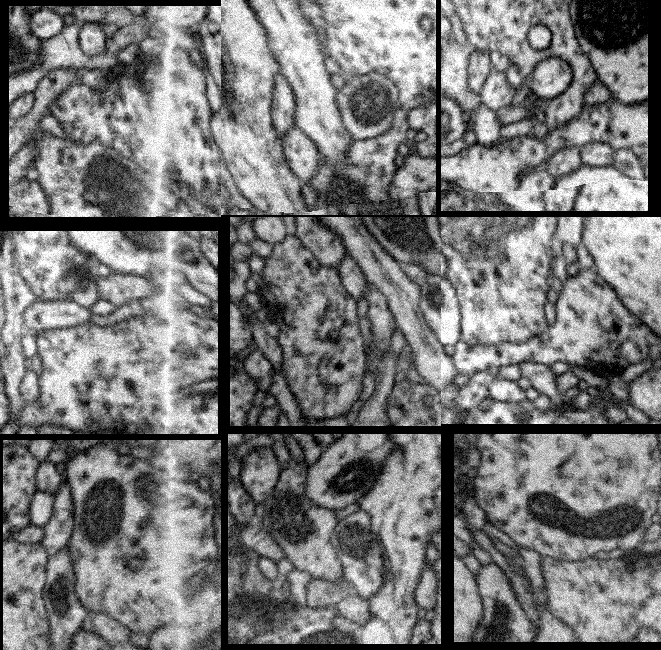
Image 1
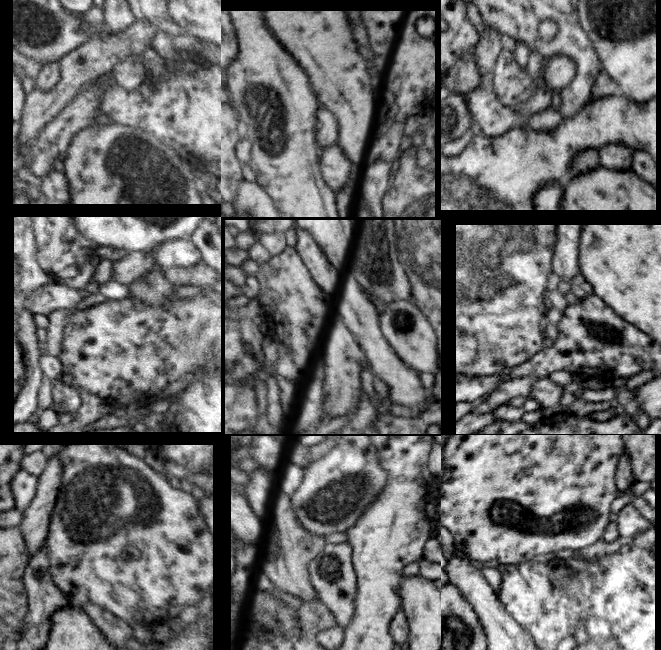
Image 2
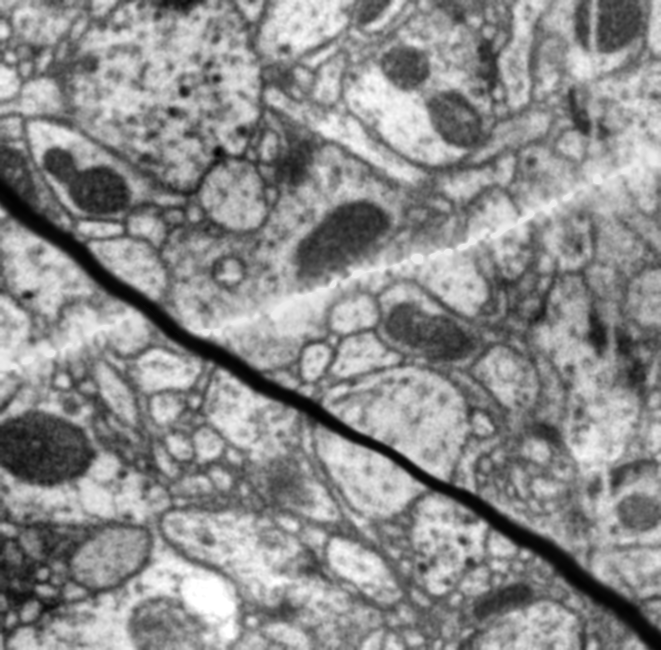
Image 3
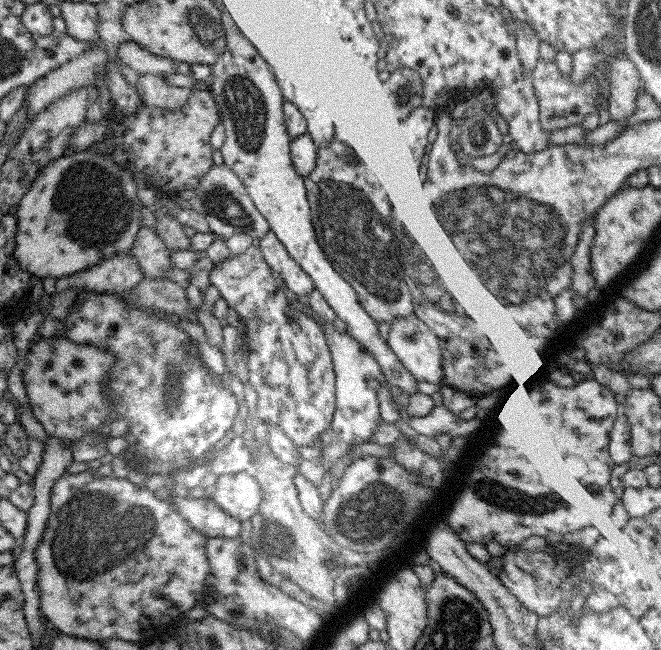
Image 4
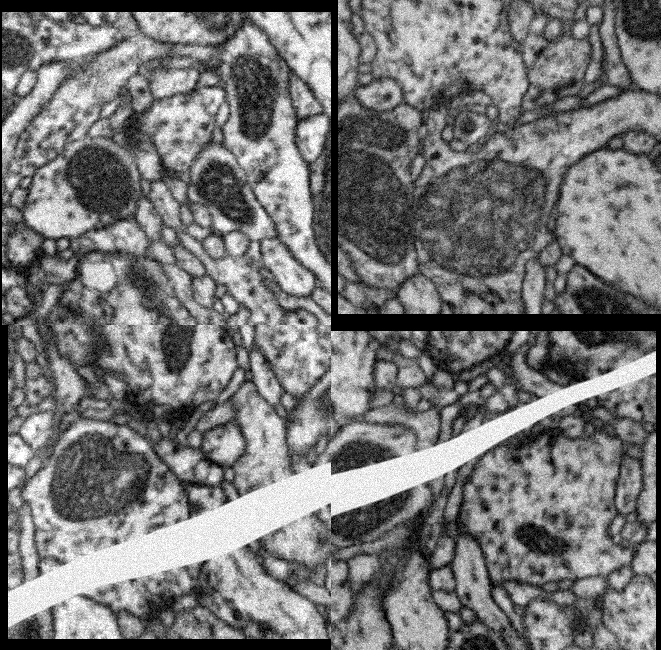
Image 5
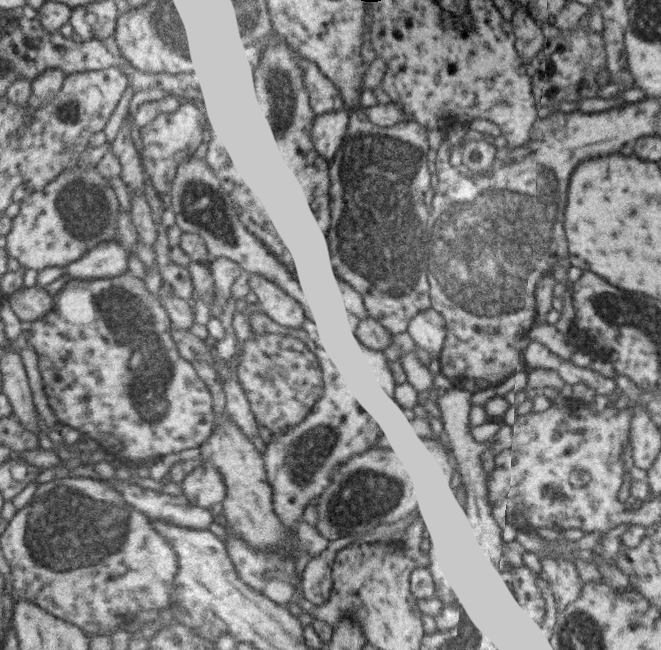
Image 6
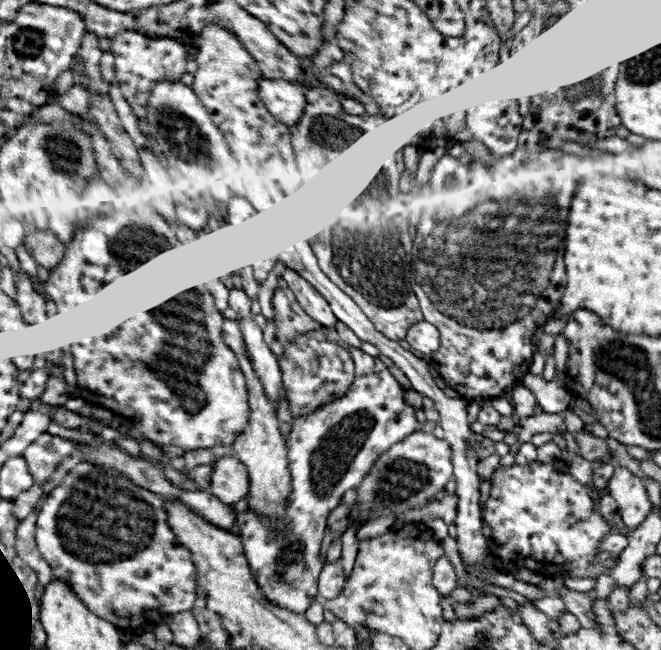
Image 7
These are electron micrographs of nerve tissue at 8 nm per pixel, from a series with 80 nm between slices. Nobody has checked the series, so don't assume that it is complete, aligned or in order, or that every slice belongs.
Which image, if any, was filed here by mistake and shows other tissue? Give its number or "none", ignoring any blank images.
3

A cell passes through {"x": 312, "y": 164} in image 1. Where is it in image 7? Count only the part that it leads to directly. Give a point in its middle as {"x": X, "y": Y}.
{"x": 282, "y": 98}

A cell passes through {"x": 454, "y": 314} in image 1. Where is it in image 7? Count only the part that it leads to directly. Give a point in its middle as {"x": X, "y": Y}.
{"x": 423, "y": 339}

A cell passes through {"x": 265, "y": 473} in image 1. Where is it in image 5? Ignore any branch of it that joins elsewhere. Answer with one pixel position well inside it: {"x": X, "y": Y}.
{"x": 223, "y": 444}

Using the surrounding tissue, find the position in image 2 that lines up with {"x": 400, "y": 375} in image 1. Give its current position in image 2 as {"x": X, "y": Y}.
{"x": 370, "y": 403}

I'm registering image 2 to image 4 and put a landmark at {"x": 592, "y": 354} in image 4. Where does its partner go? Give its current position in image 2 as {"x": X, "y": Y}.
{"x": 622, "y": 387}

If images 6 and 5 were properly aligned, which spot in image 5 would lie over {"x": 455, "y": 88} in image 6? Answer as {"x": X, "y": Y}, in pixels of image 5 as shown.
{"x": 448, "y": 66}

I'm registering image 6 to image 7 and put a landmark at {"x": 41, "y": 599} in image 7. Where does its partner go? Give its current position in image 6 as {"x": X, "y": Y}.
{"x": 8, "y": 602}

